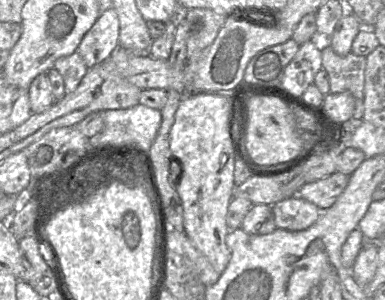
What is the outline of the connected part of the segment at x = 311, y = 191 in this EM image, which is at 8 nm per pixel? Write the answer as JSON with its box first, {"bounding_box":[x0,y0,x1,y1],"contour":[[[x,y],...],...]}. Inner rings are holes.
{"bounding_box":[298,172,349,210],"contour":[[[335,172],[334,174],[312,182],[305,183],[298,191],[298,195],[300,198],[303,198],[313,204],[315,204],[318,208],[321,210],[329,208],[333,203],[336,201],[336,199],[339,197],[339,195],[343,192],[343,190],[346,188],[349,176],[340,172]]]}

